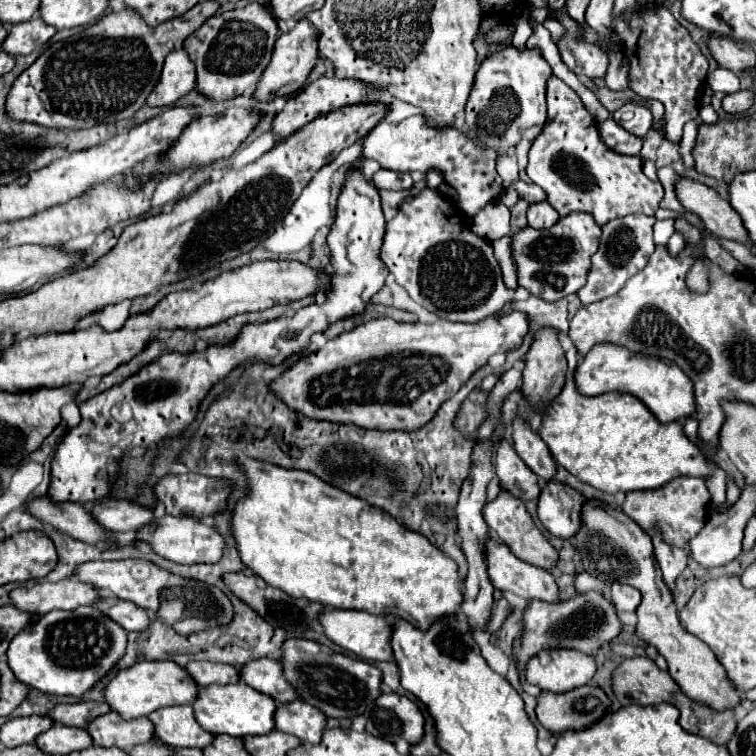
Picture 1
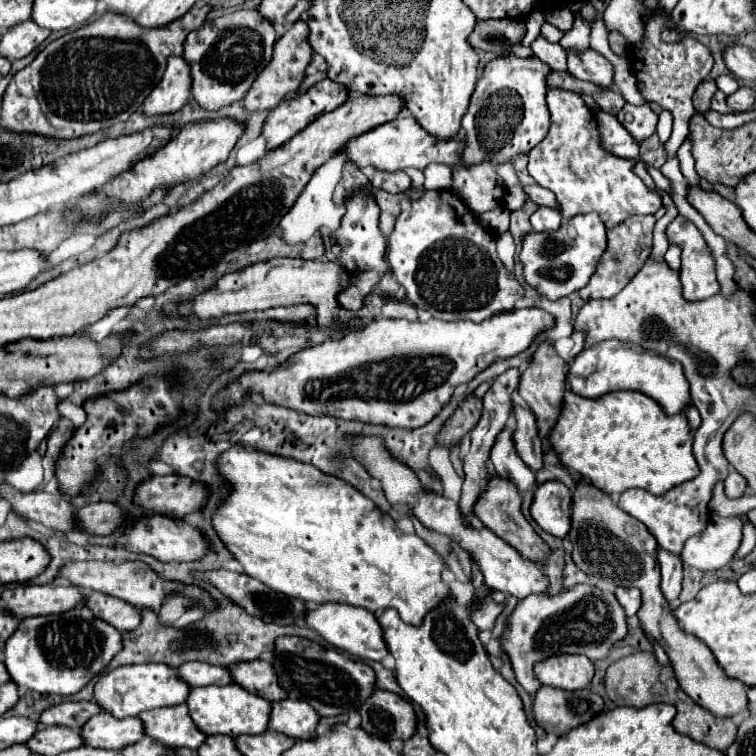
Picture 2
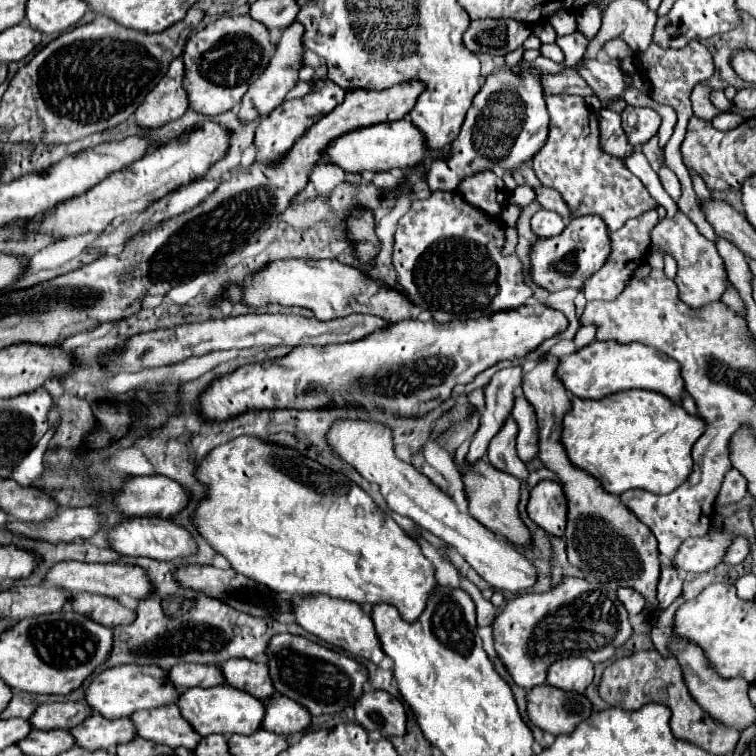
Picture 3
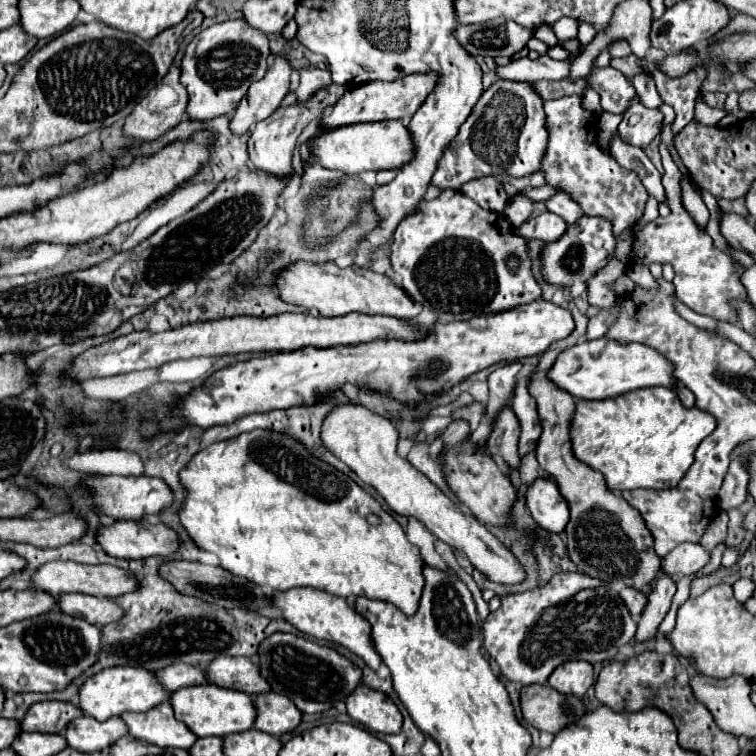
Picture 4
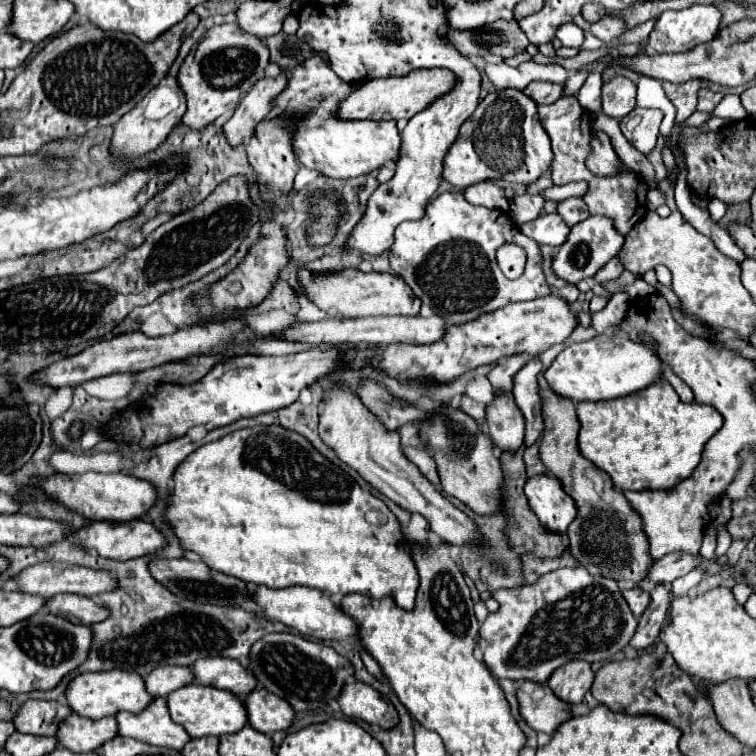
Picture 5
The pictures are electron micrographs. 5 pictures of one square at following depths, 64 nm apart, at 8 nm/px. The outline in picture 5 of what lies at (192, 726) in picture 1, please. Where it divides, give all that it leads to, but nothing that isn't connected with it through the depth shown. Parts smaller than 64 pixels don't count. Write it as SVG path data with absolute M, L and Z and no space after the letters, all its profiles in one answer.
M156 698L144 712L118 712L116 714L120 736L130 736L152 746L168 746L182 750L192 738L188 732L170 718L166 698Z

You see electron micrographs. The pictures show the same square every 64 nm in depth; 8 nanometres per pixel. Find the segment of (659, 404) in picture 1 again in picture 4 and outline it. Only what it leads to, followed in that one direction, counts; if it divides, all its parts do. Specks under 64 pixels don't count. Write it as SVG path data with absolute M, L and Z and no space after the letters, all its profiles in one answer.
M598 338L598 340L576 344L560 352L548 376L554 384L558 384L562 390L570 392L576 398L604 400L630 390L648 388L648 386L662 386L662 388L674 390L676 380L672 372L674 372L674 366L670 364L670 360L666 360L660 352L656 352L646 344L634 344L634 342L618 344L608 338Z

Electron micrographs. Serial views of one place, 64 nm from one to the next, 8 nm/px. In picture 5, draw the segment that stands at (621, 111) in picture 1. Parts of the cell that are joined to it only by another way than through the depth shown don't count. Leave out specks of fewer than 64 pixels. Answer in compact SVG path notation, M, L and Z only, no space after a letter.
M636 106L628 116L620 120L620 130L634 148L648 154L656 146L662 118L664 114L660 110L646 110Z

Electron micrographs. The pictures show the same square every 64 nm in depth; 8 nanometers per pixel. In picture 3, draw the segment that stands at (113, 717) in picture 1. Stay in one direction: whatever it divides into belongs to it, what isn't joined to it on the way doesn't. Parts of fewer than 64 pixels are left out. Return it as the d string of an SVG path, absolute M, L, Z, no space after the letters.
M92 714L84 724L72 730L76 744L88 750L114 750L118 744L126 744L136 736L136 726L130 718L108 720L100 714Z

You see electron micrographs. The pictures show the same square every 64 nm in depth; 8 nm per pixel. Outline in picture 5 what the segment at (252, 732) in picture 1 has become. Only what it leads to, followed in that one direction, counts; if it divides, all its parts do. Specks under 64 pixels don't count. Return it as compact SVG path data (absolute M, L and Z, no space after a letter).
M188 684L180 690L174 690L168 696L168 708L174 722L182 724L192 738L202 736L224 736L240 732L242 726L248 722L248 712L244 708L244 700L232 692L224 692L218 688L202 686L202 684Z

